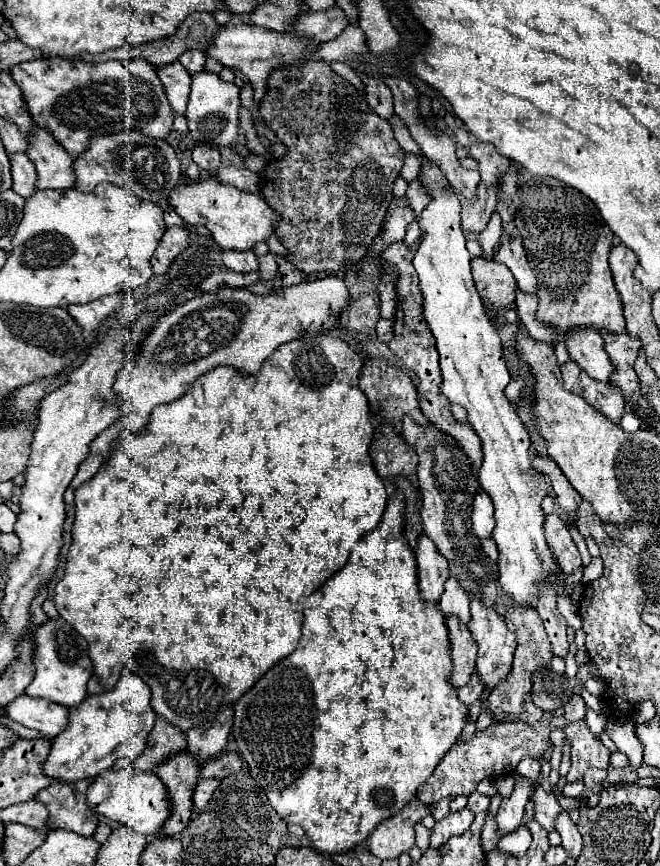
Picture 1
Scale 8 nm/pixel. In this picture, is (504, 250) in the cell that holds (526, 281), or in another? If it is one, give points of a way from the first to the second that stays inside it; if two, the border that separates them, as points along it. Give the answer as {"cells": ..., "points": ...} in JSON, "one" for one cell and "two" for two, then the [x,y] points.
{"cells":"one","points":[[515,266]]}

